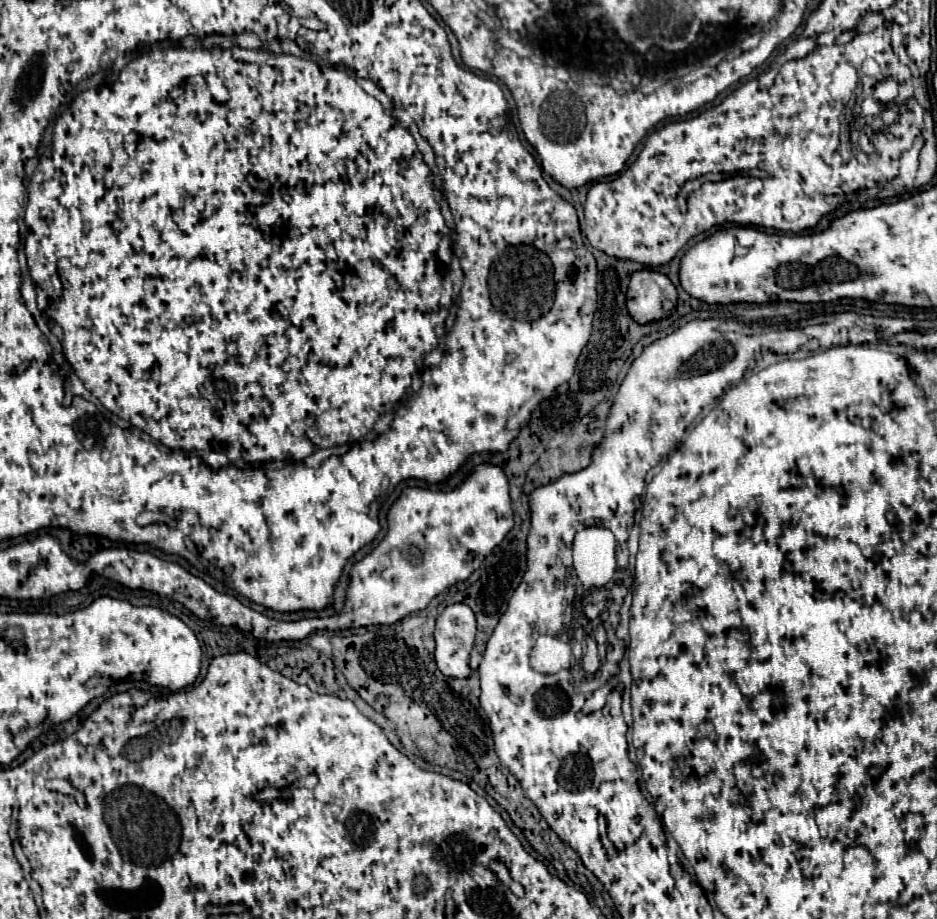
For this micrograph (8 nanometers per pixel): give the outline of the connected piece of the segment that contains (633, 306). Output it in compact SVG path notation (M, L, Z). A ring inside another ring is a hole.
M640 269L632 275L626 293L626 307L636 323L650 323L662 319L664 299L676 301L676 287L664 273Z

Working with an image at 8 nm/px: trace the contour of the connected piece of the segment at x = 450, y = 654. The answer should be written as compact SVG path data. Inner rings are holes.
M464 603L448 605L436 619L434 659L436 667L450 679L470 677L470 651L474 647L476 617Z

